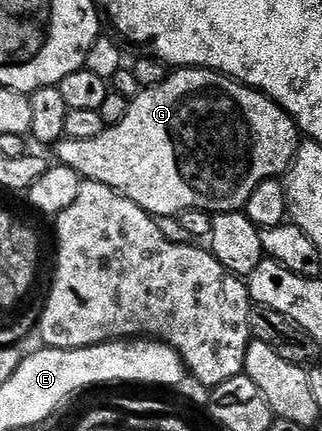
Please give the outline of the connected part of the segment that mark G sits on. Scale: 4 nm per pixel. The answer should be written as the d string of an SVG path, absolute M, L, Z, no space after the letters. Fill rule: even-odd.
M178 68L170 71L168 78L159 86L142 88L140 94L134 100L129 101L129 109L123 122L108 125L103 130L103 134L99 134L99 138L90 138L88 142L67 139L58 142L55 146L55 152L57 152L55 160L56 163L75 170L80 174L82 181L94 180L103 182L103 186L111 186L119 194L131 198L131 202L138 204L144 212L148 212L154 218L159 216L180 217L181 213L187 210L199 210L210 214L242 211L247 198L251 198L251 194L255 194L255 186L259 186L259 182L284 177L295 158L298 143L299 129L296 122L265 93L258 92L255 88L248 88L246 84L240 84L238 80L232 80L231 77L223 76L219 72L213 72L210 68Z

